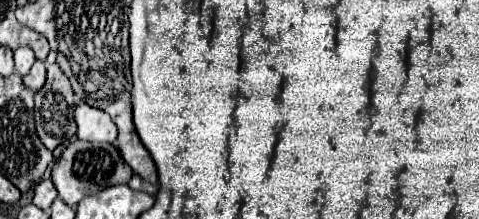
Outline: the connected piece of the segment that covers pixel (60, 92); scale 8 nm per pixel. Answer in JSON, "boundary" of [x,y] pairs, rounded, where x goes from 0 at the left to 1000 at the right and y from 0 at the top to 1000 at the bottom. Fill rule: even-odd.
{"boundary":[[[119,288],[98,306],[98,370],[73,425],[73,571],[86,653],[111,689],[132,635],[157,616],[152,406]]]}

